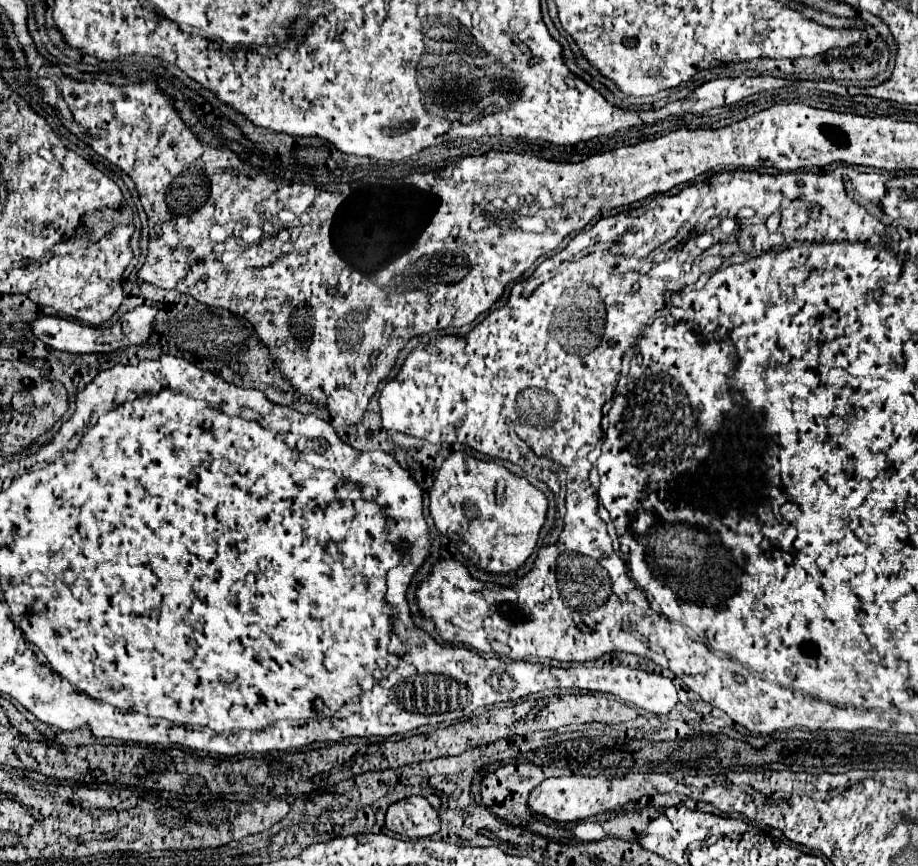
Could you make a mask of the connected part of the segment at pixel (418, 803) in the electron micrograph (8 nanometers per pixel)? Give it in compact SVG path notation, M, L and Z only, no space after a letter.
M408 797L392 803L386 811L386 829L404 837L430 837L438 833L440 821L424 797Z

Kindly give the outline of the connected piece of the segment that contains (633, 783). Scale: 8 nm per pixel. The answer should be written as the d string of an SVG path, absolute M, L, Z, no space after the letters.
M626 775L622 779L606 779L606 777L558 777L558 779L546 779L542 781L528 797L528 809L534 813L540 813L554 821L580 821L594 817L598 813L604 813L606 809L622 807L626 803L638 801L642 795L660 791L658 787L658 775Z

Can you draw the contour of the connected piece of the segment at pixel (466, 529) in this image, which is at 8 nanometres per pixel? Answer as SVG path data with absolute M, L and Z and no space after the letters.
M462 451L452 453L440 467L430 489L430 515L436 529L458 541L460 553L488 573L516 571L532 555L546 519L544 493L494 461L482 461Z

